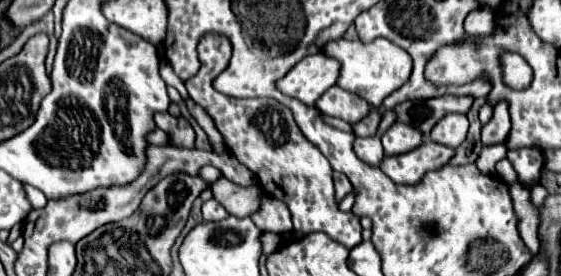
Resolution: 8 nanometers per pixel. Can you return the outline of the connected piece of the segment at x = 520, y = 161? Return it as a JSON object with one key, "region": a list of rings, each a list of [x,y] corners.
{"region":[[[514,149],[508,151],[508,159],[518,175],[518,181],[526,187],[536,185],[540,181],[540,169],[544,165],[542,151],[538,149]]]}

